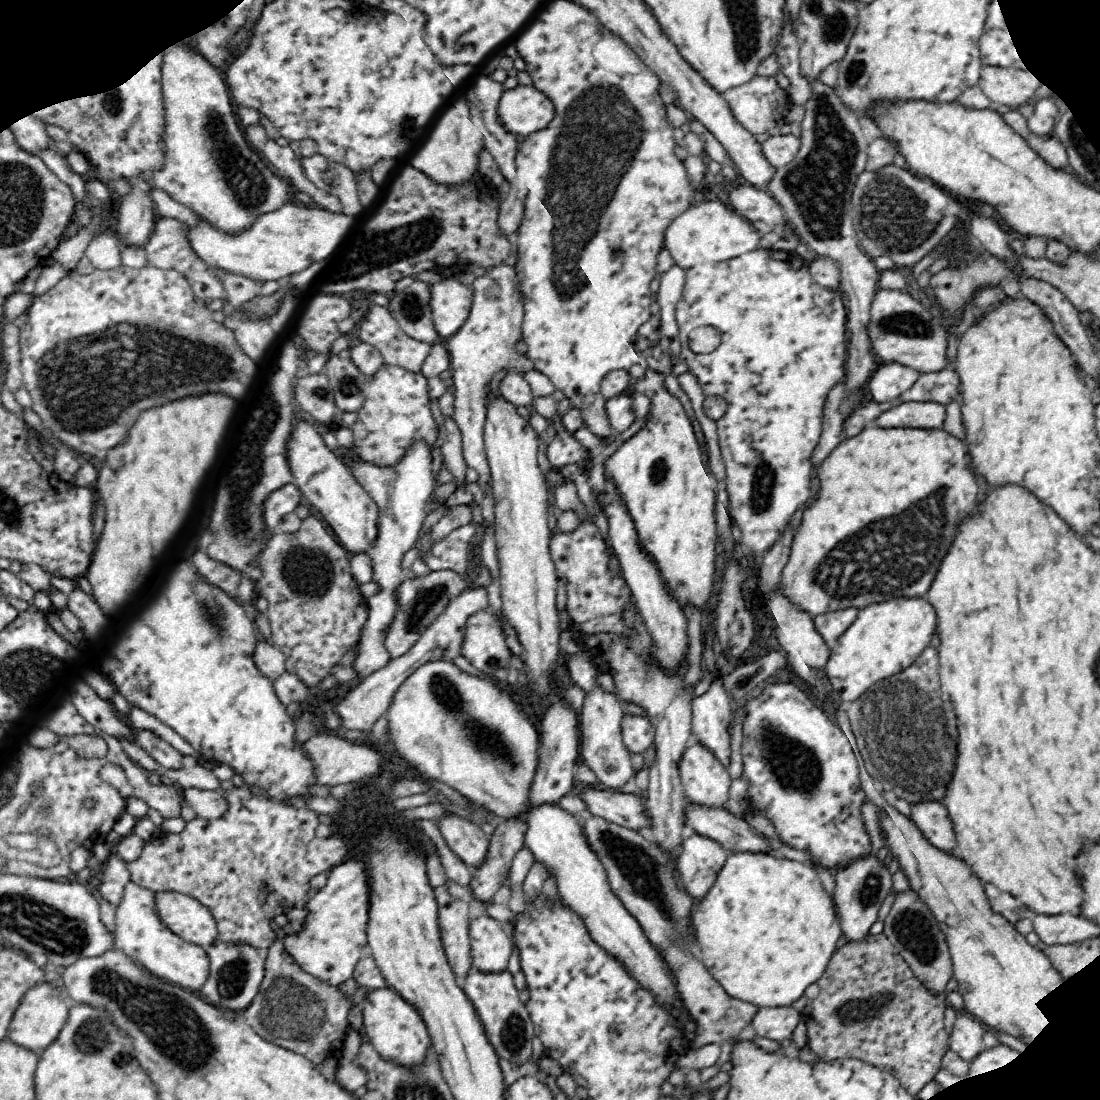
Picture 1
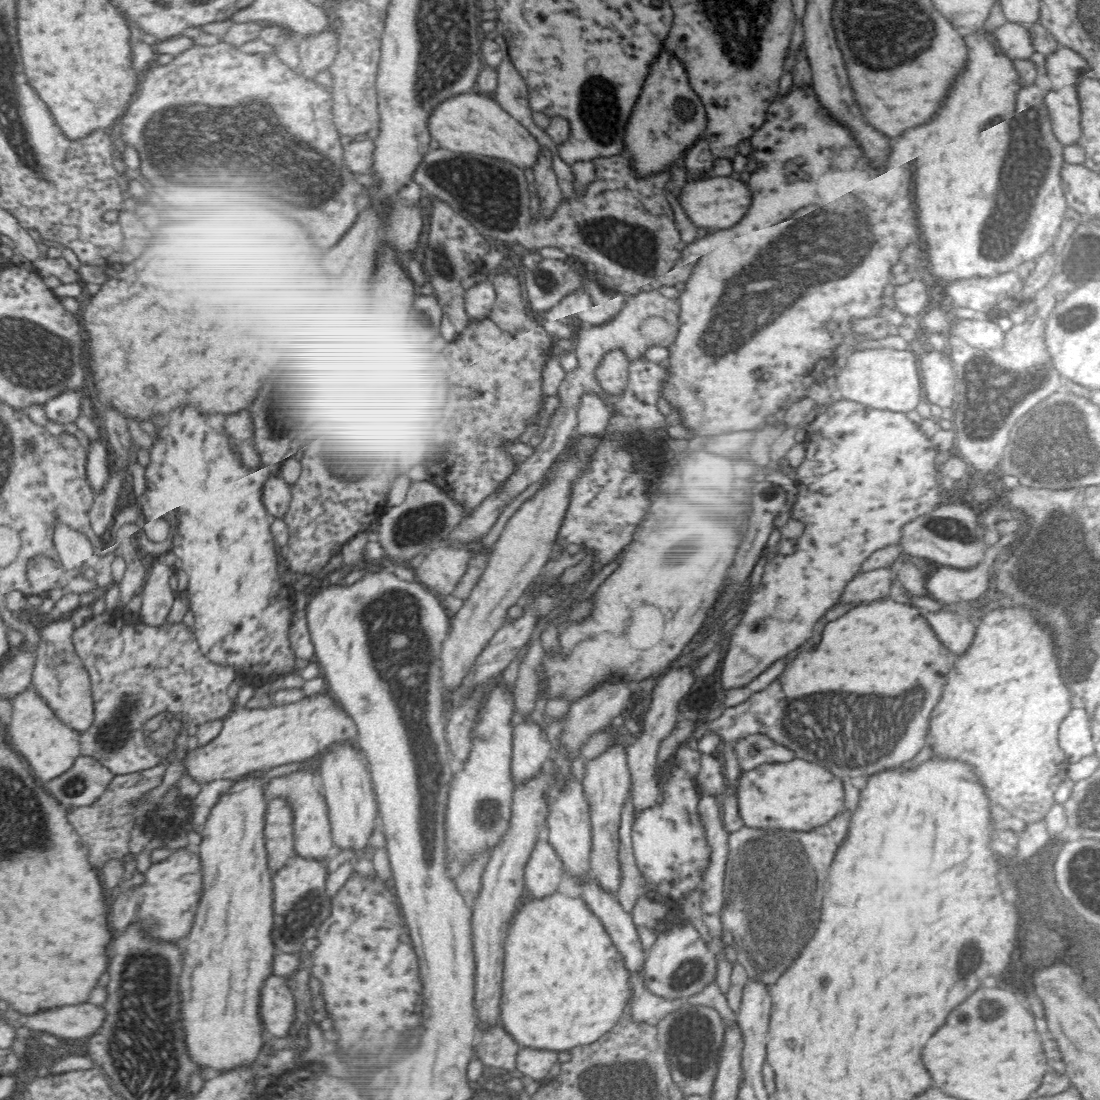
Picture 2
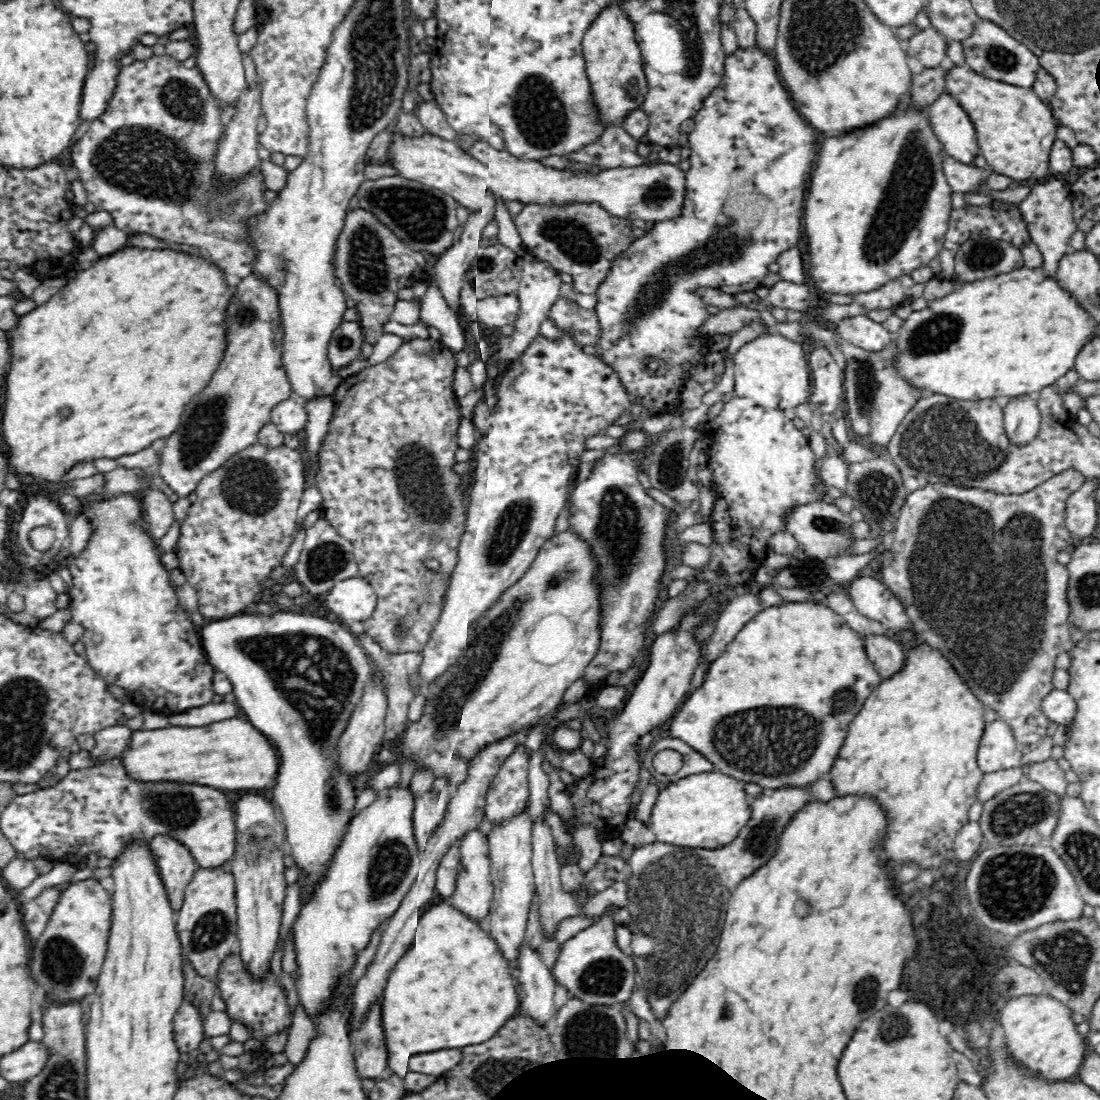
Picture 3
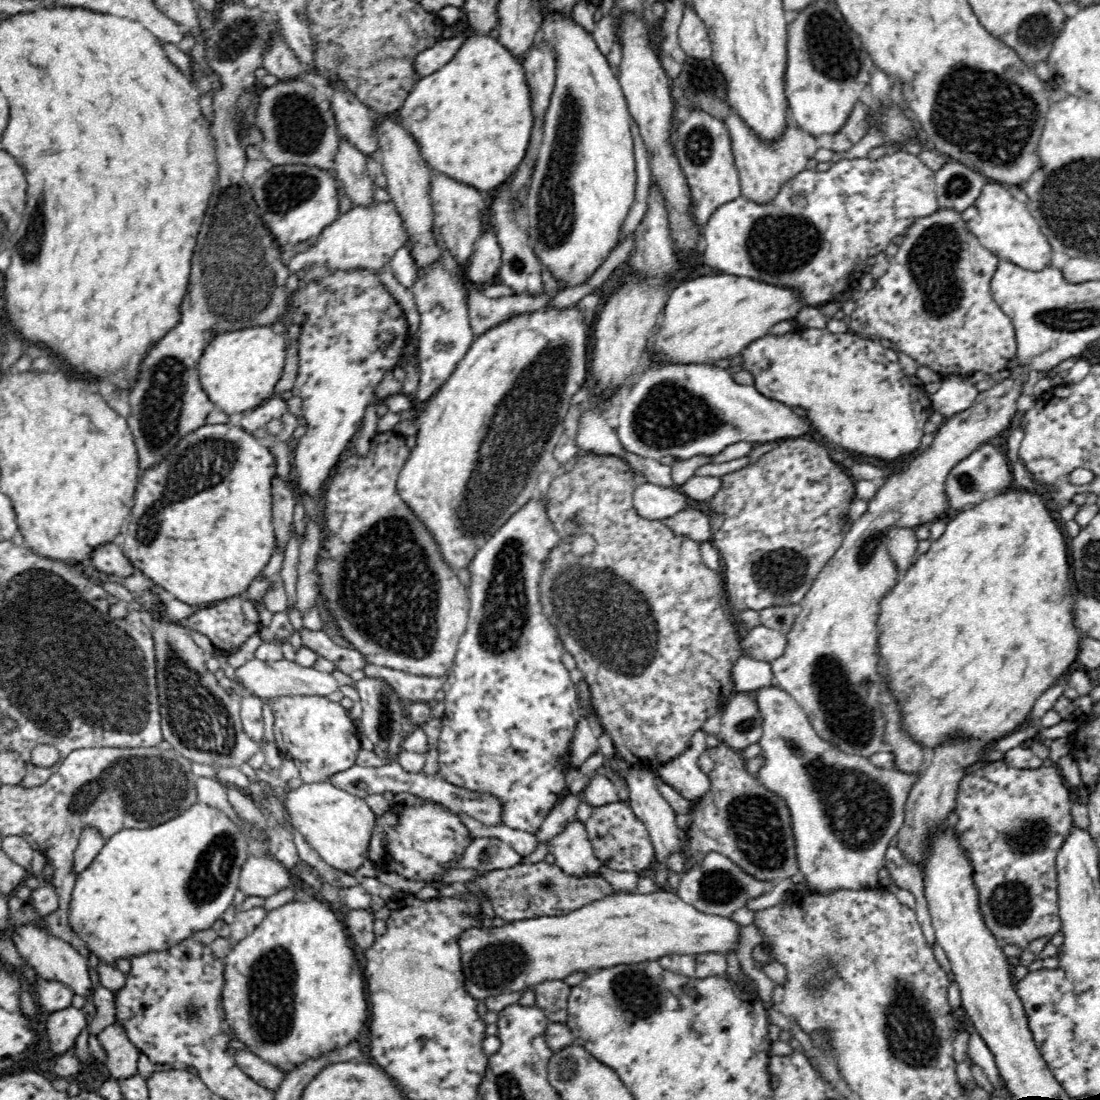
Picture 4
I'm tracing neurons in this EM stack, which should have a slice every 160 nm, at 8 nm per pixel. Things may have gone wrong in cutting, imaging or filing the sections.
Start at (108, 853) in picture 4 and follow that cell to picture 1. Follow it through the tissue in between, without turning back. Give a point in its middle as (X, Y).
(920, 42)

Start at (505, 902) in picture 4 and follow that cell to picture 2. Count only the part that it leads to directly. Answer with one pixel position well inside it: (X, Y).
(624, 232)

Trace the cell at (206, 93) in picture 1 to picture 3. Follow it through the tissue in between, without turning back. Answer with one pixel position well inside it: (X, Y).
(360, 92)

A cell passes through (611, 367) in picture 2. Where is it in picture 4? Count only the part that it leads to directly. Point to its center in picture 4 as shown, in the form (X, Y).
(574, 853)

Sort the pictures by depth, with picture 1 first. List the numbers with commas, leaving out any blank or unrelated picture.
1, 2, 3, 4

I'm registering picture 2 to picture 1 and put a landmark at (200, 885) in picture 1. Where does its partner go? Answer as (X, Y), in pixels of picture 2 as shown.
(113, 688)

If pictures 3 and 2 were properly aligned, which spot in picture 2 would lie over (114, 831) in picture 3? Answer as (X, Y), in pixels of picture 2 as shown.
(209, 813)

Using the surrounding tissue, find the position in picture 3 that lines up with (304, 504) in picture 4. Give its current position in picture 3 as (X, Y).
(680, 662)

